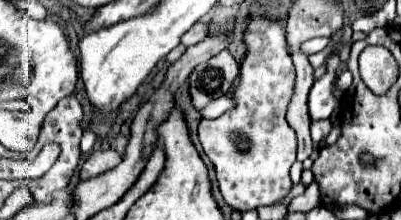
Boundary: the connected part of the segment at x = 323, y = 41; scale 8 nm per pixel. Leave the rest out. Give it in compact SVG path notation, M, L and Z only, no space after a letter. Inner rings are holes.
M326 37L308 39L308 41L304 41L304 43L300 45L300 51L302 51L304 55L312 55L312 53L318 53L318 51L322 51L322 49L324 49L328 43L330 43L330 41L328 41Z

